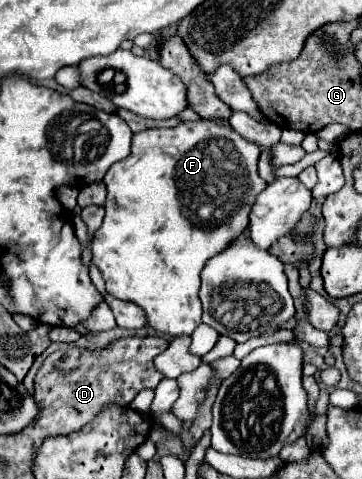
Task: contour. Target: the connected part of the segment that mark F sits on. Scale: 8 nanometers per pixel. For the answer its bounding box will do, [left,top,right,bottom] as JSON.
[93,118,267,336]

